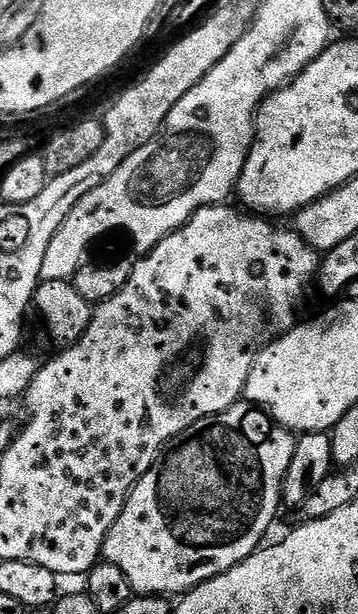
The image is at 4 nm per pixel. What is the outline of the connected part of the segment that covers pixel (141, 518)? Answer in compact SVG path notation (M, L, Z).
M245 401L231 404L227 410L218 415L204 415L202 419L195 421L195 425L183 429L183 433L179 433L169 440L161 448L161 454L157 456L151 469L147 469L147 473L143 473L141 480L135 484L133 492L129 494L129 499L125 503L123 513L119 513L115 525L111 525L105 538L104 562L119 565L119 569L123 569L123 574L137 595L159 595L162 597L177 595L176 597L181 597L198 587L200 583L214 579L216 575L227 573L227 569L231 569L247 557L251 557L254 551L266 542L265 534L268 533L269 526L272 525L273 518L277 515L277 510L282 510L283 507L281 487L285 484L285 474L291 465L291 457L295 457L296 444L297 439L294 432L282 427L280 423L273 422L268 411L263 411Z

